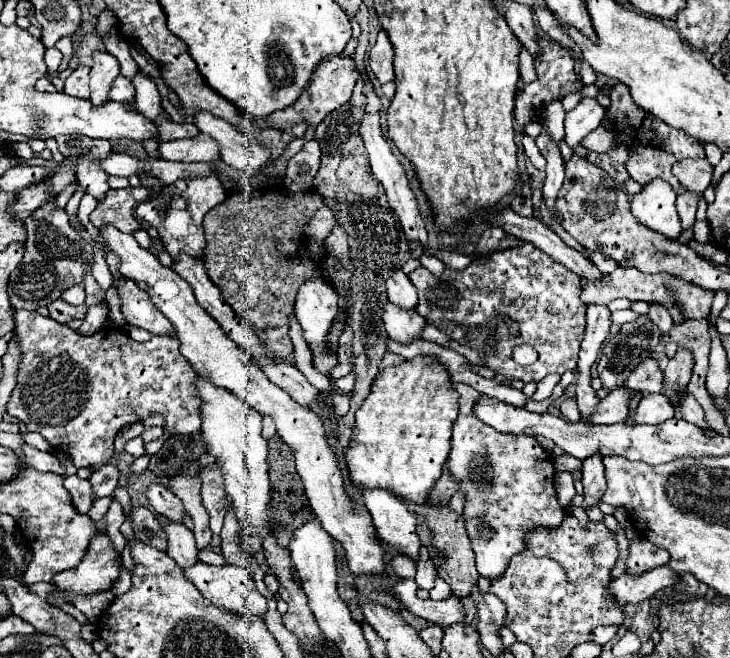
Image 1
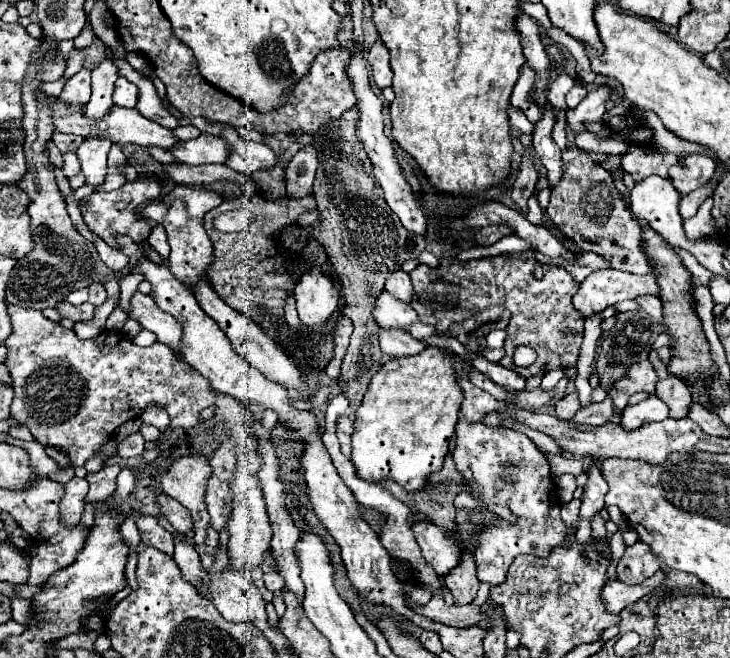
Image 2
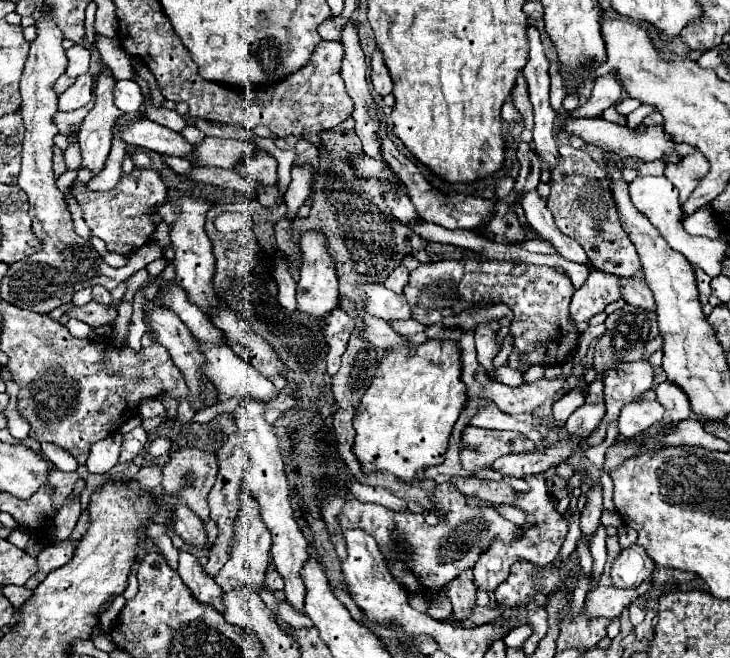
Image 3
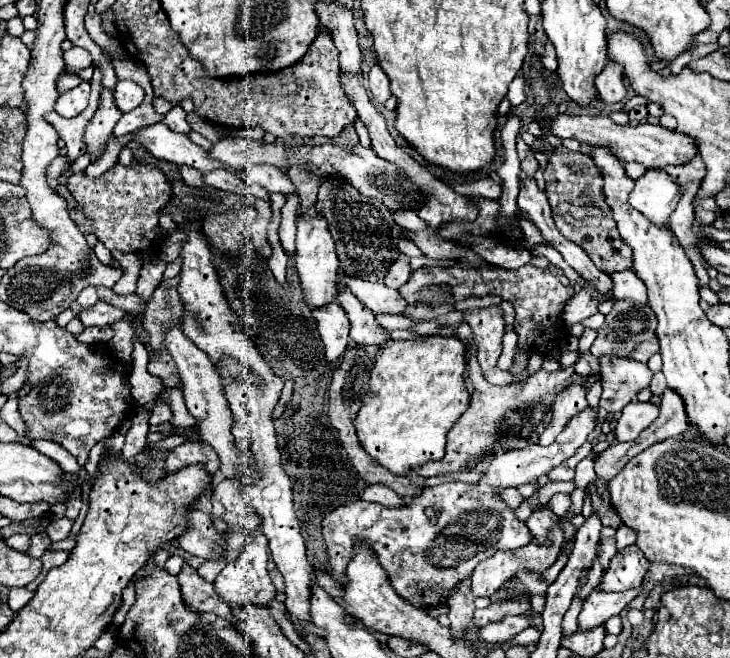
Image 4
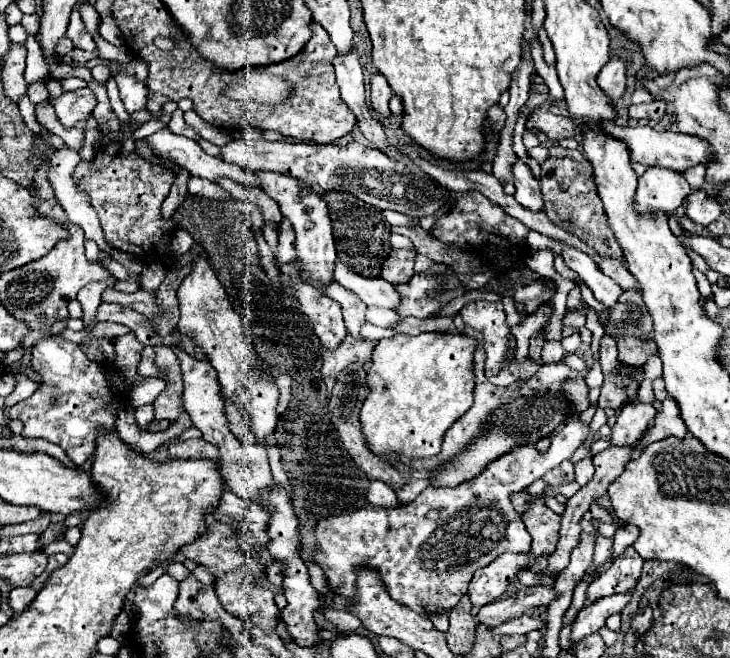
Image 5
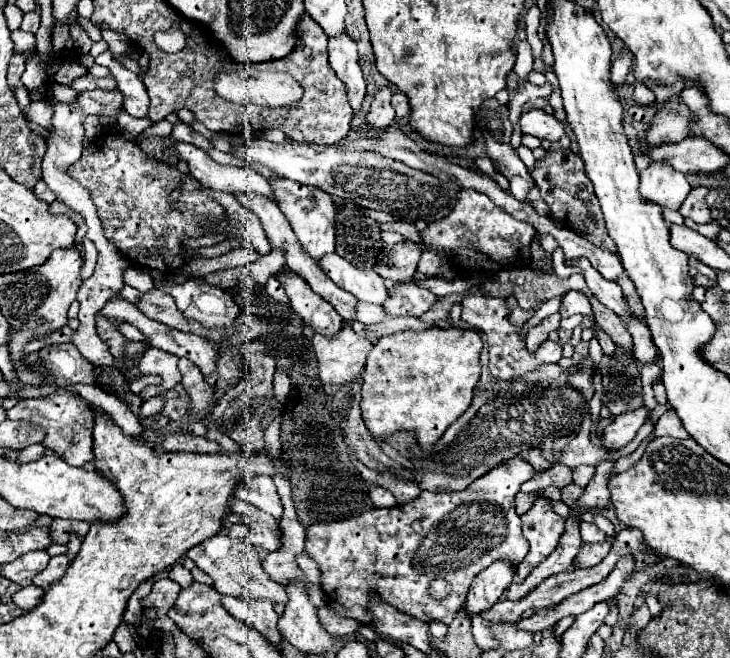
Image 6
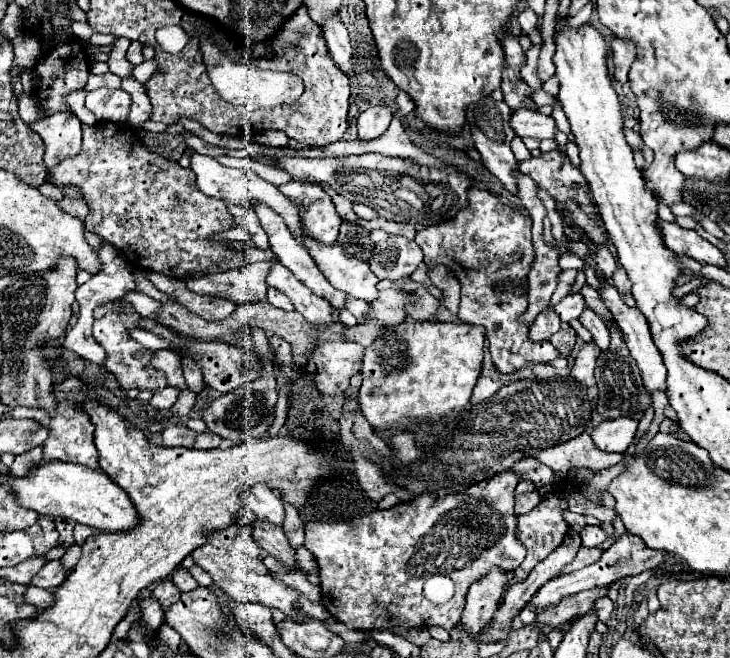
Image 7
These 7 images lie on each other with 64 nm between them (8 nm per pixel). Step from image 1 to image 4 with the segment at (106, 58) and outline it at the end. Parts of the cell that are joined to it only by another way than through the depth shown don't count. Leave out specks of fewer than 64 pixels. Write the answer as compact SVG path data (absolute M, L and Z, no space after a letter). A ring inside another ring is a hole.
M102 88L100 94L100 106L94 112L94 118L88 122L84 130L84 144L86 144L86 154L90 156L90 162L96 162L108 146L108 138L112 136L112 130L116 122L120 120L122 112L114 104L114 94L110 88Z

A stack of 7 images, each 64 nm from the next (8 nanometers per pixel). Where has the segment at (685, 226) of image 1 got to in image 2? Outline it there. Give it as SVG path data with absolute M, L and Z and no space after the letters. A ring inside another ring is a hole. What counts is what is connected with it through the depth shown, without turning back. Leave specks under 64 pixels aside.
M710 178L710 182L706 184L706 186L702 186L702 188L698 188L698 190L694 190L694 192L690 192L690 194L684 194L682 198L680 198L680 216L682 216L682 220L688 220L688 218L692 218L696 212L698 212L698 208L700 208L700 204L704 202L704 198L706 196L710 196L712 192L714 192L714 178Z

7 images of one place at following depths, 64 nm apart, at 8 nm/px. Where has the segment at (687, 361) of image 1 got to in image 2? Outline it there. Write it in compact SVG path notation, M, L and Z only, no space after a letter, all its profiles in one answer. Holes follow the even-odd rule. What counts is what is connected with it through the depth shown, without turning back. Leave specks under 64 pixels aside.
M668 374L664 380L658 380L656 396L670 406L670 418L684 418L692 404L686 380L672 374Z

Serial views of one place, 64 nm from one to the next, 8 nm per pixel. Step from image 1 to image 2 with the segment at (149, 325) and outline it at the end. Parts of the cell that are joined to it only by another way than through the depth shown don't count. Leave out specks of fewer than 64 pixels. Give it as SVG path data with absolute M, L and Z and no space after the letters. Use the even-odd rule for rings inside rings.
M134 292L134 296L130 298L128 316L134 318L142 328L154 332L160 342L180 352L180 336L182 336L180 324L172 320L172 316L162 312L148 294Z

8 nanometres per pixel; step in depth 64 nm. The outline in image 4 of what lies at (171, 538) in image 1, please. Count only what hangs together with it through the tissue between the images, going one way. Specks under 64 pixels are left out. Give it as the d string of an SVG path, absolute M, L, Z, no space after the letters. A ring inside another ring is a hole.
M184 562L184 568L178 574L178 582L182 588L182 596L186 600L186 604L196 610L196 612L214 612L226 620L230 620L234 624L234 616L230 612L230 606L224 604L224 600L220 600L220 596L216 596L216 588L214 582L204 580L196 568L192 568L188 562Z

